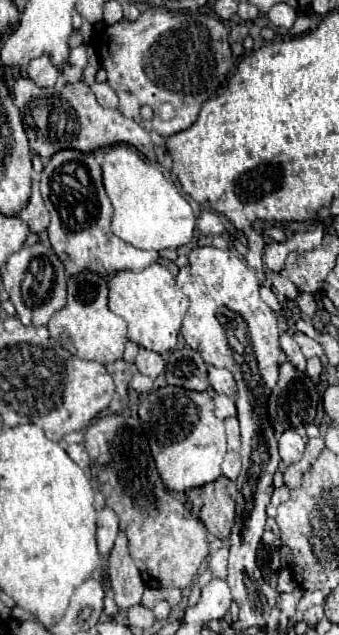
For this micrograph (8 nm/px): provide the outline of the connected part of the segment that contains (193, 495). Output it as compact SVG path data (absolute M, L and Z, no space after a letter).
M226 476L204 484L190 492L190 502L204 522L208 532L216 538L228 538L234 524L234 498L238 490Z

